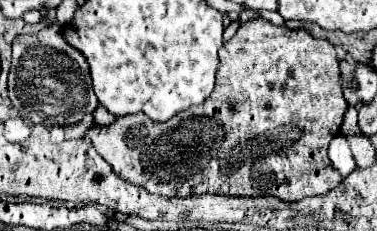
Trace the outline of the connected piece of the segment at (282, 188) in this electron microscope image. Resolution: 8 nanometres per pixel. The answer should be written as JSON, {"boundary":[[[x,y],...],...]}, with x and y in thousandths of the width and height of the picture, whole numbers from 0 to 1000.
{"boundary":[[[706,82],[642,100],[631,143],[589,195],[573,377],[541,446],[472,481],[462,515],[408,532],[387,498],[318,498],[292,541],[244,541],[228,593],[249,645],[334,784],[440,853],[536,835],[594,844],[727,844],[753,870],[865,844],[912,775],[870,680],[870,628],[897,584],[923,446],[907,411],[902,255],[886,195],[822,160],[806,126],[721,108]]]}

